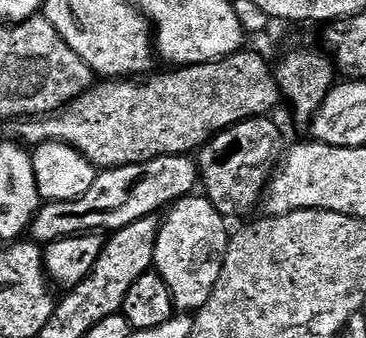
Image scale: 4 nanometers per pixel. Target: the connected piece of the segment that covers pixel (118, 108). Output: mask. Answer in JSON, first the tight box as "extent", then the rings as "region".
{"extent":[16,49,282,169],"region":[[[238,49],[234,55],[213,63],[194,63],[192,67],[169,69],[166,75],[153,73],[148,77],[122,77],[116,81],[98,82],[60,111],[18,122],[16,138],[33,149],[42,143],[74,147],[97,169],[129,166],[168,155],[188,156],[204,147],[214,135],[245,119],[268,116],[273,113],[269,111],[275,110],[277,103],[282,102],[274,68],[265,64],[263,56],[249,50]]]}

